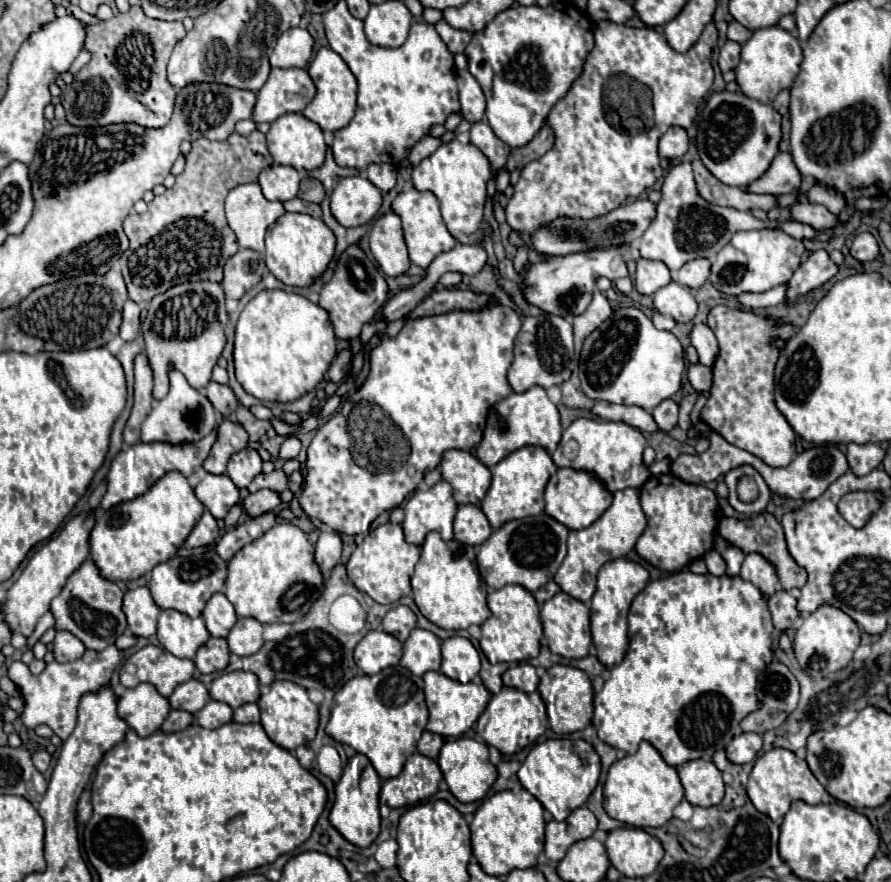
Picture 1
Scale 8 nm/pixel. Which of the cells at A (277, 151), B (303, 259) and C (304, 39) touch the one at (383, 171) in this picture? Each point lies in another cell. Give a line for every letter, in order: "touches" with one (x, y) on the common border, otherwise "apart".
A: apart
B: apart
C: apart

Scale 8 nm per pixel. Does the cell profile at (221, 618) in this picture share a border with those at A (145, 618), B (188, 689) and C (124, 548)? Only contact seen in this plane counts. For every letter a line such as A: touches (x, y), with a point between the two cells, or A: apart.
A: apart
B: apart
C: apart

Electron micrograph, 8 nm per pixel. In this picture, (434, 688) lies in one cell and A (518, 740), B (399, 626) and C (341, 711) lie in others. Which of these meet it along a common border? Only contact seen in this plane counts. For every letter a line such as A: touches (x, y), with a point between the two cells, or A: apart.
A: touches (482, 711)
B: apart
C: touches (425, 702)

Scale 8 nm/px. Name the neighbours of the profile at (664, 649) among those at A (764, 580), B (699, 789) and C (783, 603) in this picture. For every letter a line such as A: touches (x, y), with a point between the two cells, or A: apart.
A: touches (754, 586)
B: touches (693, 760)
C: touches (770, 616)

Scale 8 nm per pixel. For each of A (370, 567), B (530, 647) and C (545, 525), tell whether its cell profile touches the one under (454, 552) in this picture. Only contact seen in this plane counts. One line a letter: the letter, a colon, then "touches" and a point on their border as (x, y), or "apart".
A: touches (413, 571)
B: touches (488, 607)
C: touches (478, 571)

